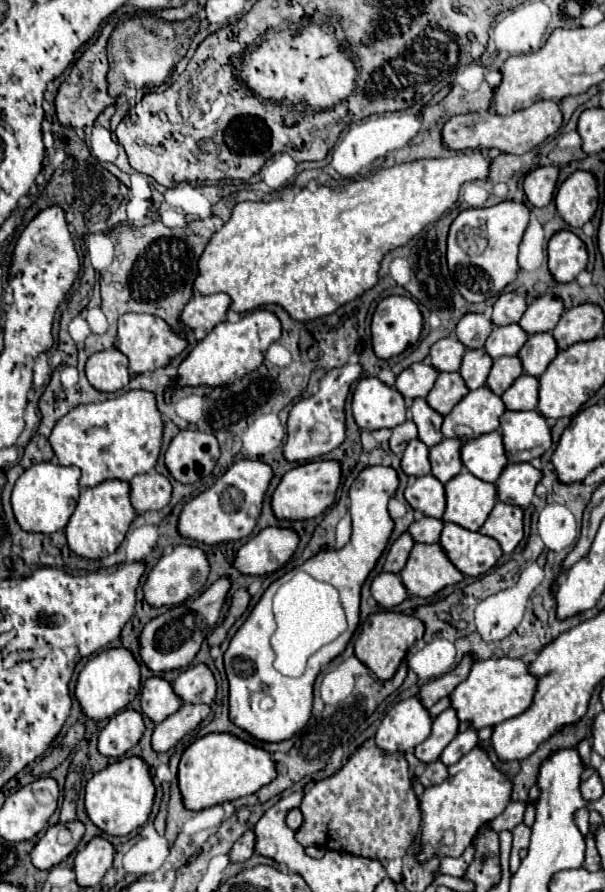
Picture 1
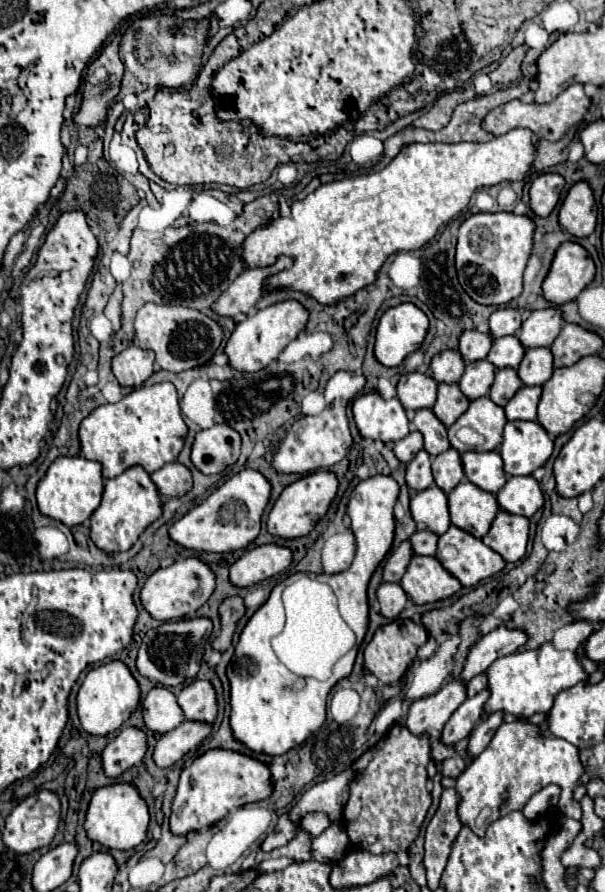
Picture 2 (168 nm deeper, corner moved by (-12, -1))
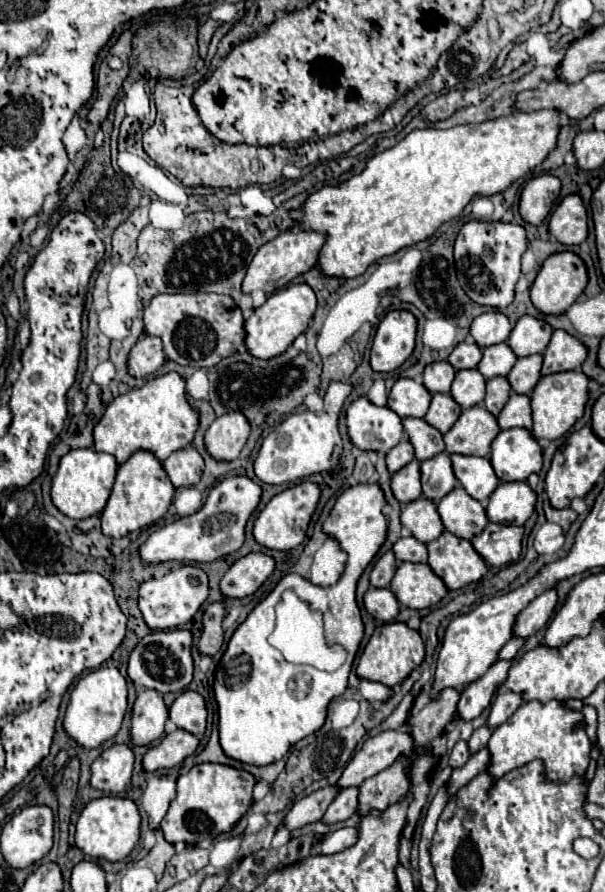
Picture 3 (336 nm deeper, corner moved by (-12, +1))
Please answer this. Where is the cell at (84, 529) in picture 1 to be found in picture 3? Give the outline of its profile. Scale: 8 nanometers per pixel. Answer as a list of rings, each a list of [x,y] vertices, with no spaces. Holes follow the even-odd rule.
[[[148,450],[134,452],[128,462],[118,468],[116,482],[110,494],[110,500],[102,512],[102,530],[112,538],[122,538],[142,526],[148,526],[162,518],[168,512],[168,506],[174,498],[174,484],[162,468],[162,462]]]

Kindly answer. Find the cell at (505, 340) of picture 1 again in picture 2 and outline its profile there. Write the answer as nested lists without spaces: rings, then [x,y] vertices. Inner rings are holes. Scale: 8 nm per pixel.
[[[502,336],[496,338],[490,352],[488,352],[488,360],[496,366],[496,368],[518,368],[520,360],[524,358],[526,348],[522,346],[522,342],[516,336]]]

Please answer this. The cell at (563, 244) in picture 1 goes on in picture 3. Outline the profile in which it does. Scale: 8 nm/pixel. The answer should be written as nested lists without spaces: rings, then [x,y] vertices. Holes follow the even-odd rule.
[[[572,252],[552,254],[540,268],[530,300],[542,314],[564,314],[584,292],[588,282],[584,262]]]

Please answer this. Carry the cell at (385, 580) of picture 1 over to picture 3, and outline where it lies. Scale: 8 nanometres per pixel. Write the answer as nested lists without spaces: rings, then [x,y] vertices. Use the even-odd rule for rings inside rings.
[[[370,588],[364,594],[364,608],[380,622],[392,622],[398,616],[398,600],[386,588]]]

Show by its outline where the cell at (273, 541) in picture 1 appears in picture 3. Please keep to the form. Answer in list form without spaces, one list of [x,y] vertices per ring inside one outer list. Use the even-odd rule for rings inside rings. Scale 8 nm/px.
[[[248,554],[234,562],[220,582],[226,598],[246,598],[254,594],[274,572],[274,560],[266,554]]]

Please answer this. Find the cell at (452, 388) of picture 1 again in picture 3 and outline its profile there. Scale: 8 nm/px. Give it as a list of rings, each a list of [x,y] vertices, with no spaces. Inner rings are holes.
[[[434,394],[424,420],[436,430],[440,430],[442,434],[446,434],[456,422],[456,418],[460,416],[460,412],[462,412],[460,406],[456,406],[450,394]]]

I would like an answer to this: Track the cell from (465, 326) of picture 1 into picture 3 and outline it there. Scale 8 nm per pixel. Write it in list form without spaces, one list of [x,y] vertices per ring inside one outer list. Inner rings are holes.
[[[460,342],[452,354],[448,356],[448,362],[454,370],[470,370],[476,368],[482,358],[482,350],[474,342]]]

